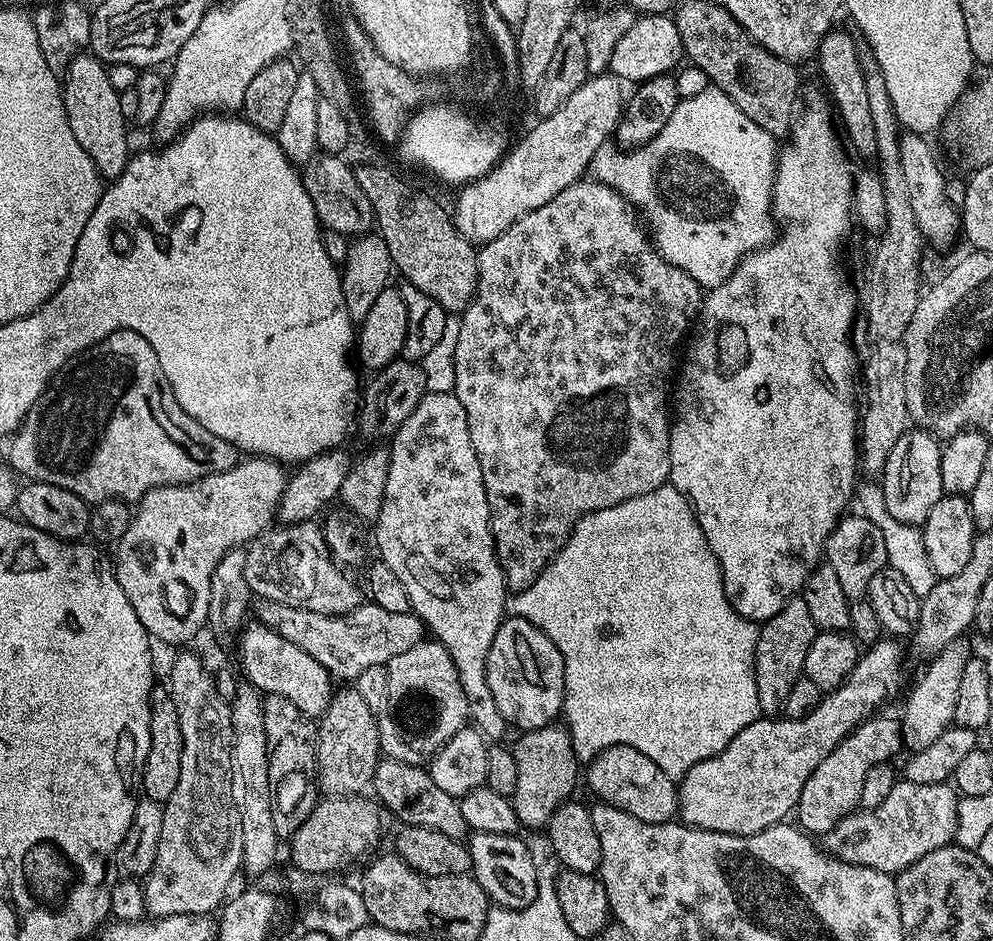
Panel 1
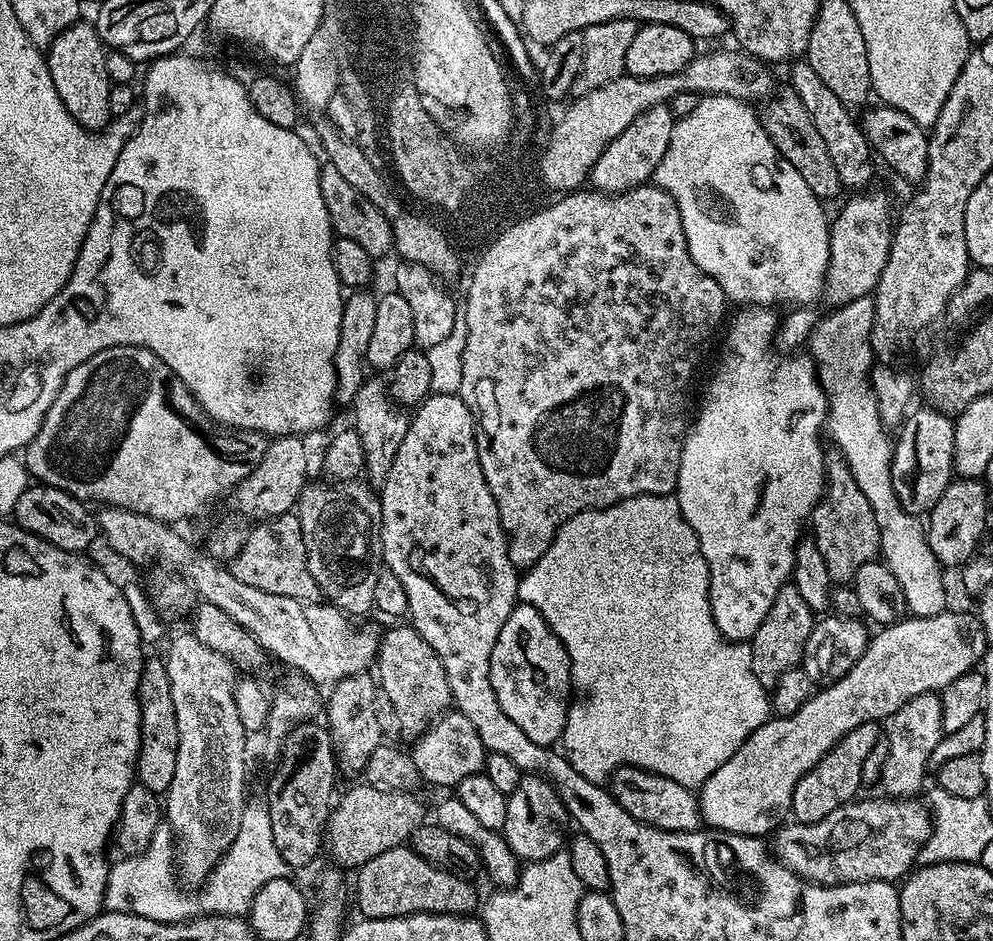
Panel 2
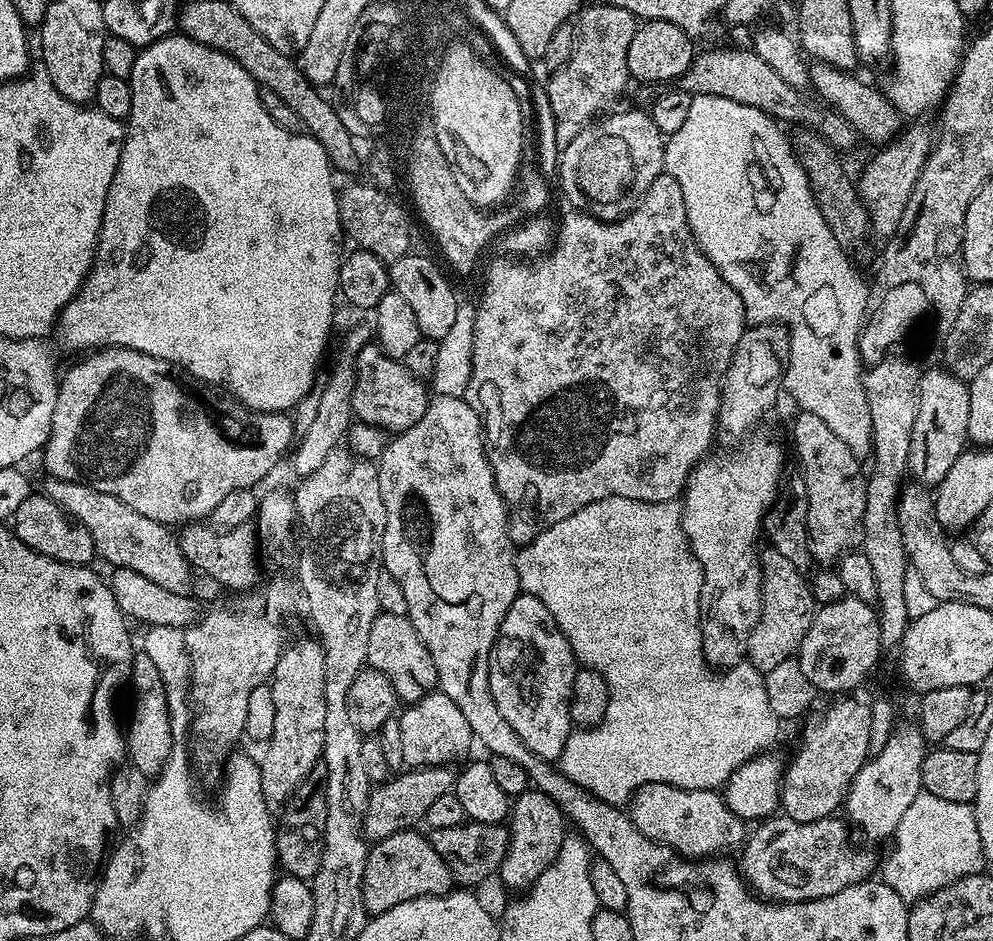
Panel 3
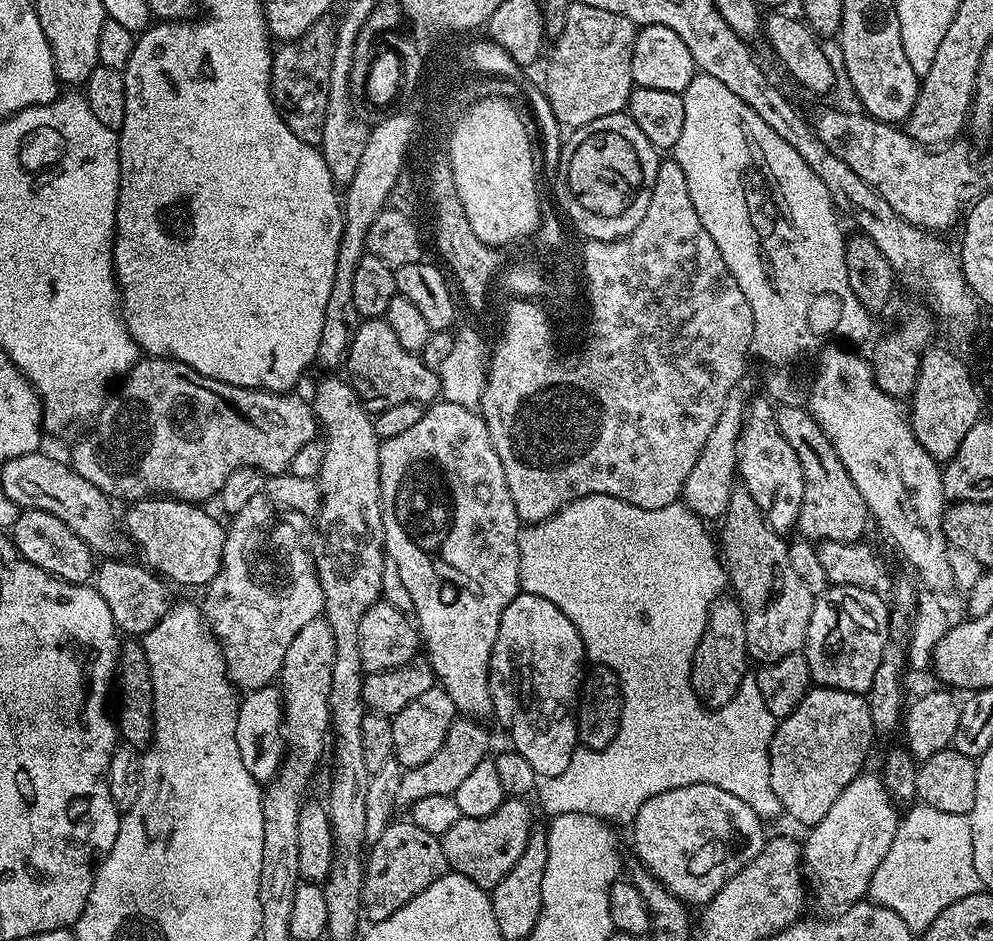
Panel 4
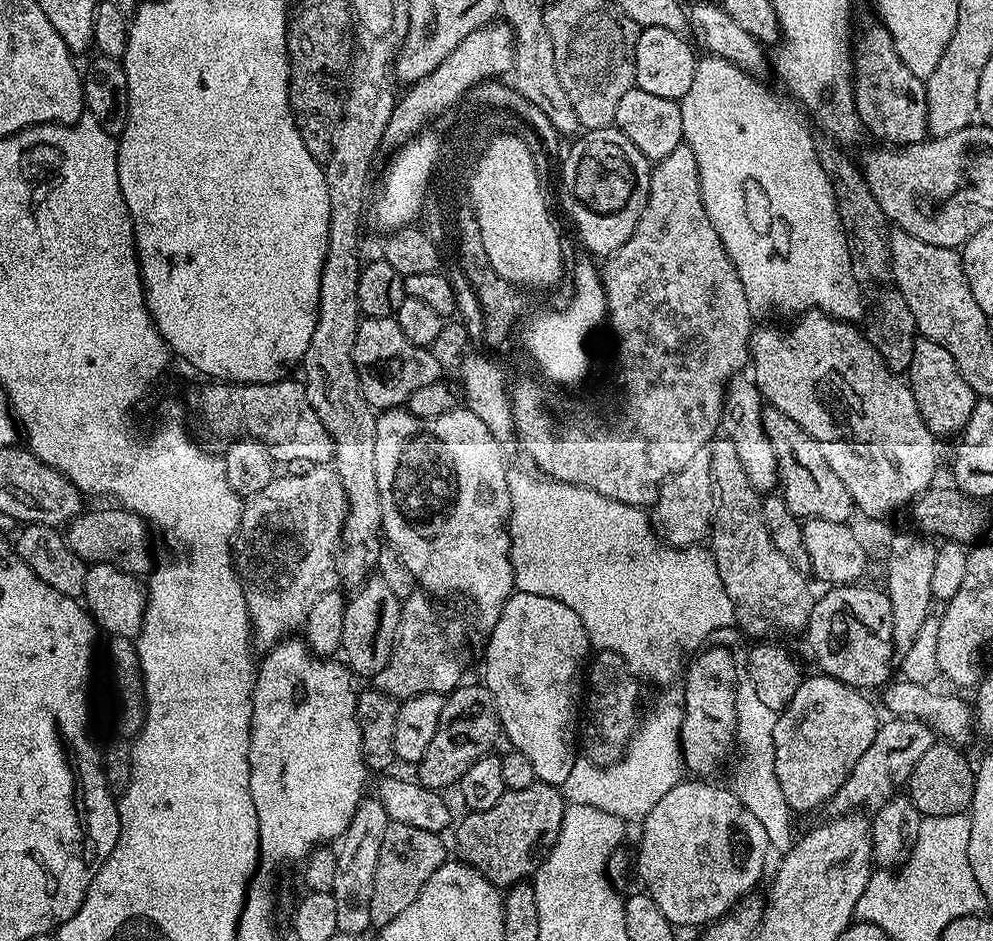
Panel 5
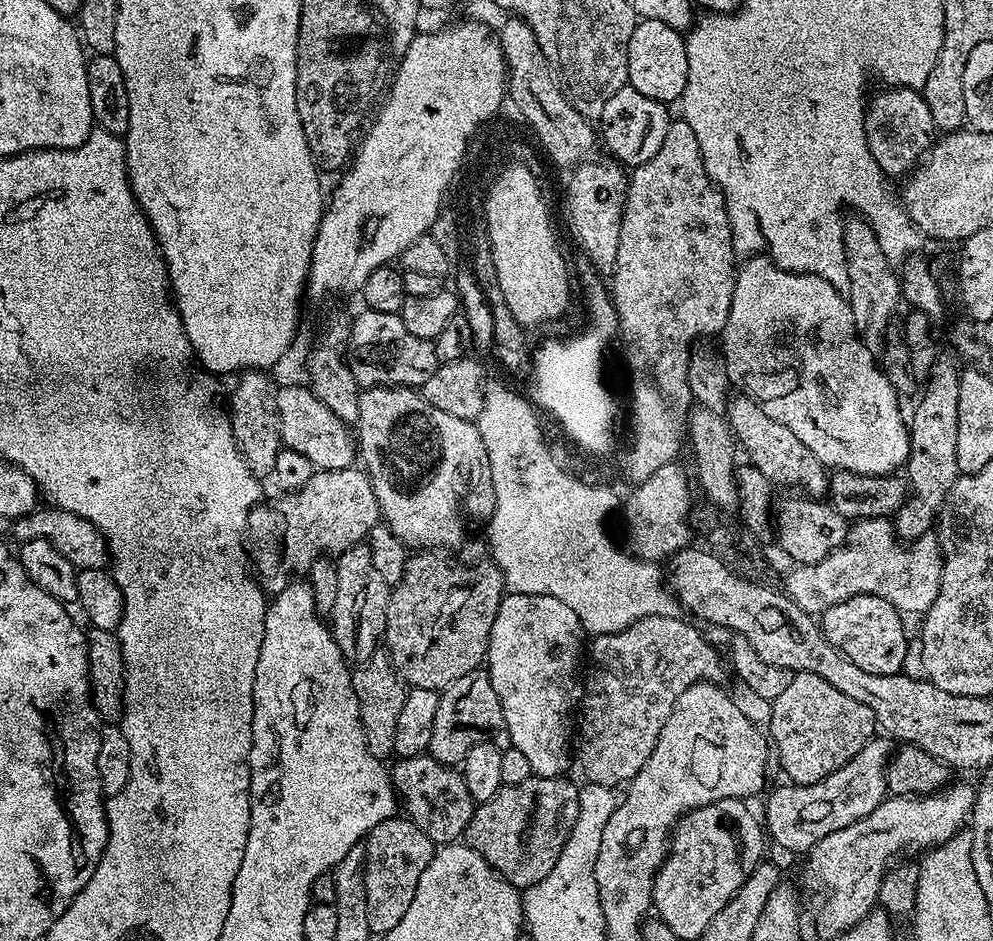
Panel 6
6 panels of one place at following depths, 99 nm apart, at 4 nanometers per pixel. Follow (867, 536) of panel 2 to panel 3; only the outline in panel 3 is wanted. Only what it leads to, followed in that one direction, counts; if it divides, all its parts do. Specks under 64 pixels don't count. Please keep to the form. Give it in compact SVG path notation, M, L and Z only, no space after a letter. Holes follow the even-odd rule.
M797 411L796 421L792 424L792 444L796 447L796 452L800 455L799 471L804 477L808 487L808 509L806 510L806 522L808 523L808 541L812 551L812 559L817 565L832 566L839 561L845 552L853 547L852 543L857 543L862 518L866 510L866 479L865 469L860 469L861 461L852 453L850 446L818 418L818 414Z

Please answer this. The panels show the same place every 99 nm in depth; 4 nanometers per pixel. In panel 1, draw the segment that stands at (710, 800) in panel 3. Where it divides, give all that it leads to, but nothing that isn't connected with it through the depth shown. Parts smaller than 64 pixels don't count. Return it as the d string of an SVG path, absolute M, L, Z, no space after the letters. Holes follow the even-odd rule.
M610 746L602 750L593 760L587 761L586 772L588 768L588 788L596 795L597 801L614 806L642 822L651 824L667 824L675 821L678 816L680 806L680 793L678 791L677 781L671 780L642 750L634 750L634 746Z

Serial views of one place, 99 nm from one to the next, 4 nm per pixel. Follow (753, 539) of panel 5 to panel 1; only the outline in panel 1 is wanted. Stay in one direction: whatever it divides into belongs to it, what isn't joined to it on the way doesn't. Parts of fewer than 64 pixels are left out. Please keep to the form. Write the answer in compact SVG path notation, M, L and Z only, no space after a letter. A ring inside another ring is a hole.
M793 598L778 610L770 619L759 625L758 646L756 647L756 685L760 711L765 717L772 718L783 709L786 698L794 682L804 675L806 650L814 642L817 634L814 618L810 618L810 609L802 598Z

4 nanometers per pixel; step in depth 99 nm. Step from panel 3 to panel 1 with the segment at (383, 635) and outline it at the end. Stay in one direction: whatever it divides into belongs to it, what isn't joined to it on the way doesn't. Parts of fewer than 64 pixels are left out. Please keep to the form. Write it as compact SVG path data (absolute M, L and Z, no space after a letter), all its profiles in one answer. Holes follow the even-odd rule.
M435 638L419 640L410 650L402 650L387 665L390 678L388 707L378 716L380 751L387 759L423 765L438 749L458 734L468 720L462 682L448 648Z

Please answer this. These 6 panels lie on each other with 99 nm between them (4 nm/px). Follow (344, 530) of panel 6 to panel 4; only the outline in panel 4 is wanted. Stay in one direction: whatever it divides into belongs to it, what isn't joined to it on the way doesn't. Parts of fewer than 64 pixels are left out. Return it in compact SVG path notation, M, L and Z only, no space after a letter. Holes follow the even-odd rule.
M281 474L265 479L261 492L231 517L232 525L227 525L220 569L203 589L202 611L222 650L228 676L237 689L269 687L279 677L286 650L298 630L324 611L324 595L314 555L314 513L319 506L320 485L313 477Z

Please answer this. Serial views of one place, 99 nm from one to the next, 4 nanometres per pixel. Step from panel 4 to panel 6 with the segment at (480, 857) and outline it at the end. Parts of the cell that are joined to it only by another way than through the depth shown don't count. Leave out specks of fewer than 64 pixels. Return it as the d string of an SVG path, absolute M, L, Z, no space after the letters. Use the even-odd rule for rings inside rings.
M534 774L526 782L505 784L494 798L473 807L463 843L482 854L490 867L515 888L534 886L534 882L542 882L554 870L554 862L558 862L570 830L574 830L574 822L578 822L579 793L580 788L564 776Z

